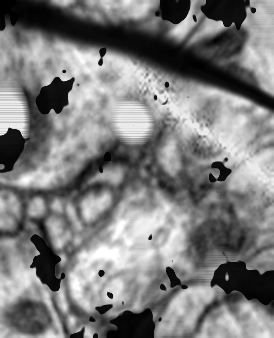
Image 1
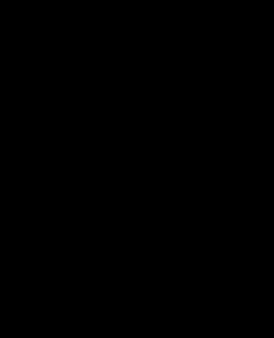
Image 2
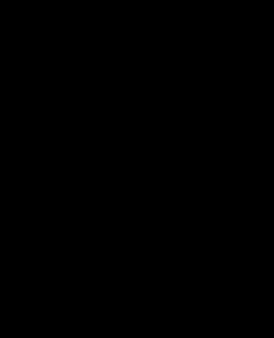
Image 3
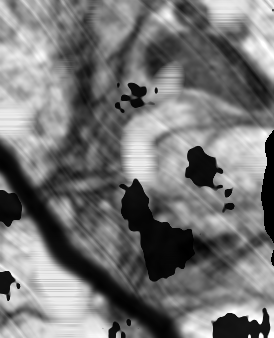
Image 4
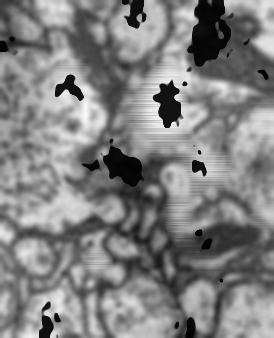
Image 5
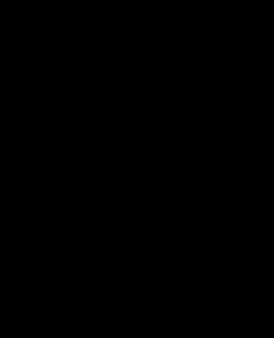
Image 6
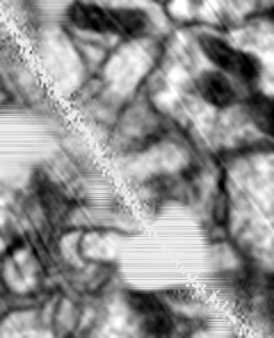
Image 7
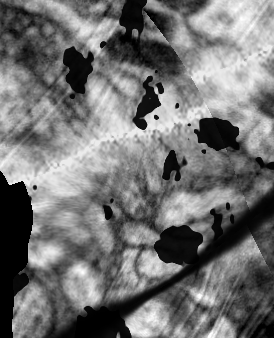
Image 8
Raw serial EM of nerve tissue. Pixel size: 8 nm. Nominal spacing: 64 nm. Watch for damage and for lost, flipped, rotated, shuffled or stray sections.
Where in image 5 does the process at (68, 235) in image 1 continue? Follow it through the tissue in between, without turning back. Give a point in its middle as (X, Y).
(79, 273)

